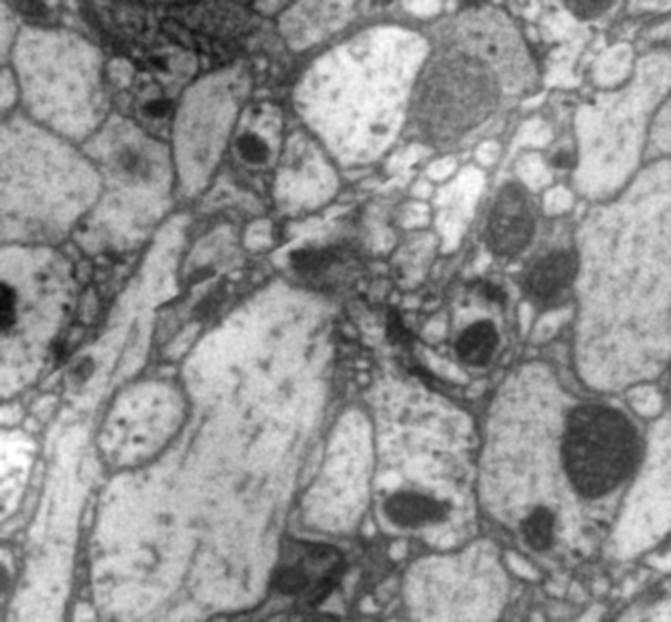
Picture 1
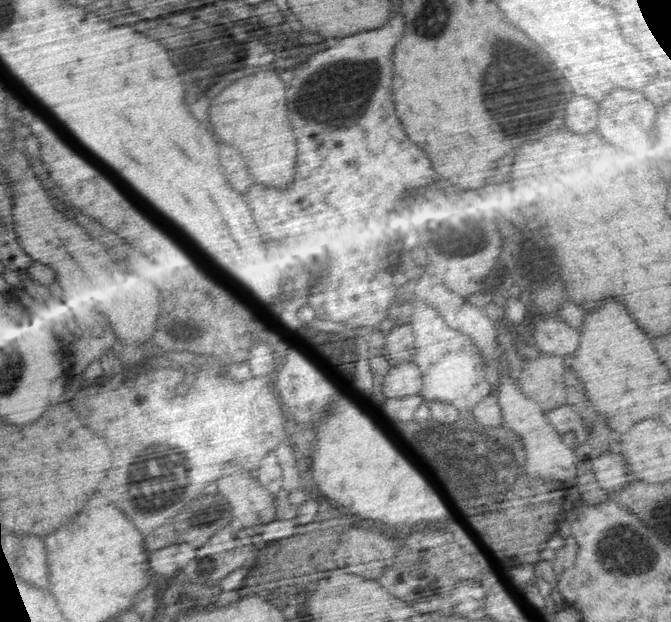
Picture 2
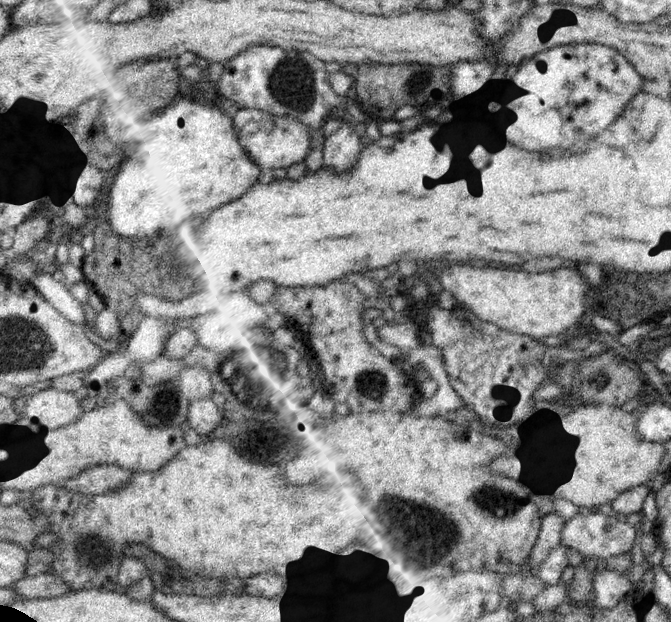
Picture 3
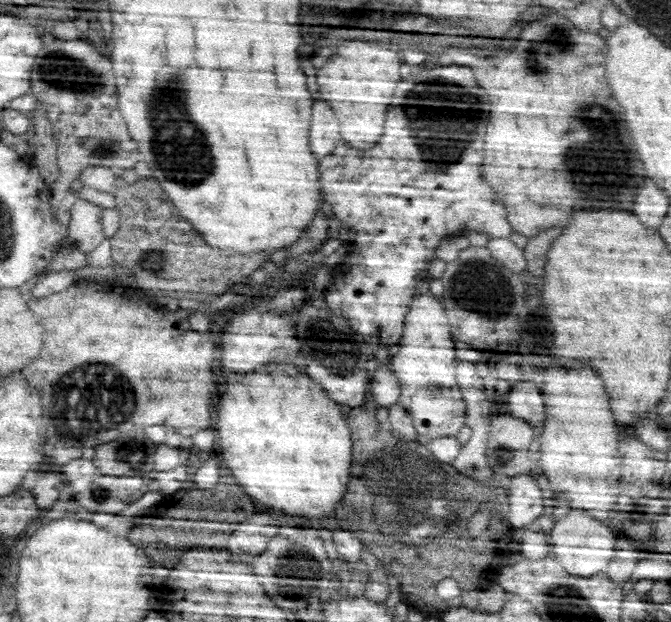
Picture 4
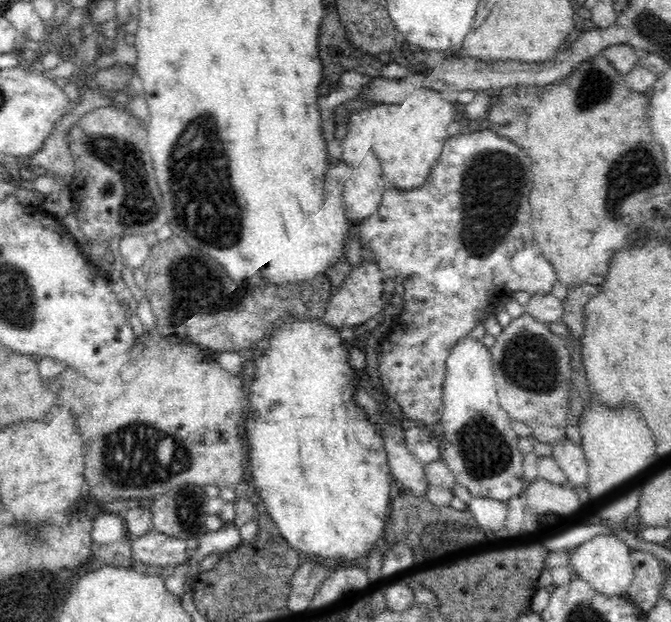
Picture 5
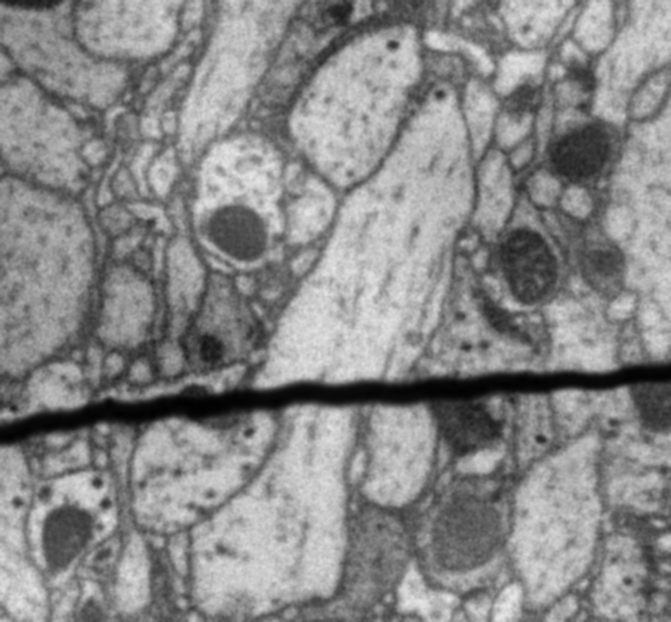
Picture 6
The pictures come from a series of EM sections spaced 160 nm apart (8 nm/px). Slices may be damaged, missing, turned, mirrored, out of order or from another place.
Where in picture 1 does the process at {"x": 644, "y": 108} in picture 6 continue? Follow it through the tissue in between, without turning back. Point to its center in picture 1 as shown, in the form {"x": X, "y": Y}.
{"x": 661, "y": 138}

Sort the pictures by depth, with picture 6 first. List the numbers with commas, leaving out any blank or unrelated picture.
6, 3, 1, 2, 4, 5

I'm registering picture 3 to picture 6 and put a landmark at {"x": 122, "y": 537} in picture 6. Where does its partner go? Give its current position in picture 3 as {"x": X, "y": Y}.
{"x": 652, "y": 40}

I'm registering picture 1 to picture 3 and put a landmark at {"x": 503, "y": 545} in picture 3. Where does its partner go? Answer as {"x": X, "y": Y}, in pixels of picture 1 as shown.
{"x": 582, "y": 530}

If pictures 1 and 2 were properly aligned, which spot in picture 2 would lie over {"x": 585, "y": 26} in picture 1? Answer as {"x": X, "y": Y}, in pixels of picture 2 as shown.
{"x": 606, "y": 505}

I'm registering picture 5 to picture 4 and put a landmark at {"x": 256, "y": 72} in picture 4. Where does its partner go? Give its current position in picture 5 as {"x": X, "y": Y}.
{"x": 285, "y": 142}

